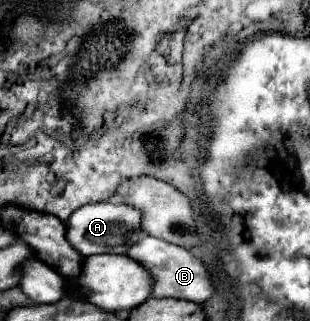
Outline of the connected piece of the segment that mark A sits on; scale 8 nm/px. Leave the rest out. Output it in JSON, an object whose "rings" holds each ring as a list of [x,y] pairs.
{"rings":[[[96,202],[82,206],[66,220],[66,240],[70,240],[70,244],[74,244],[84,258],[92,254],[126,254],[126,248],[136,244],[142,236],[144,232],[140,230],[138,212],[118,202]]]}

